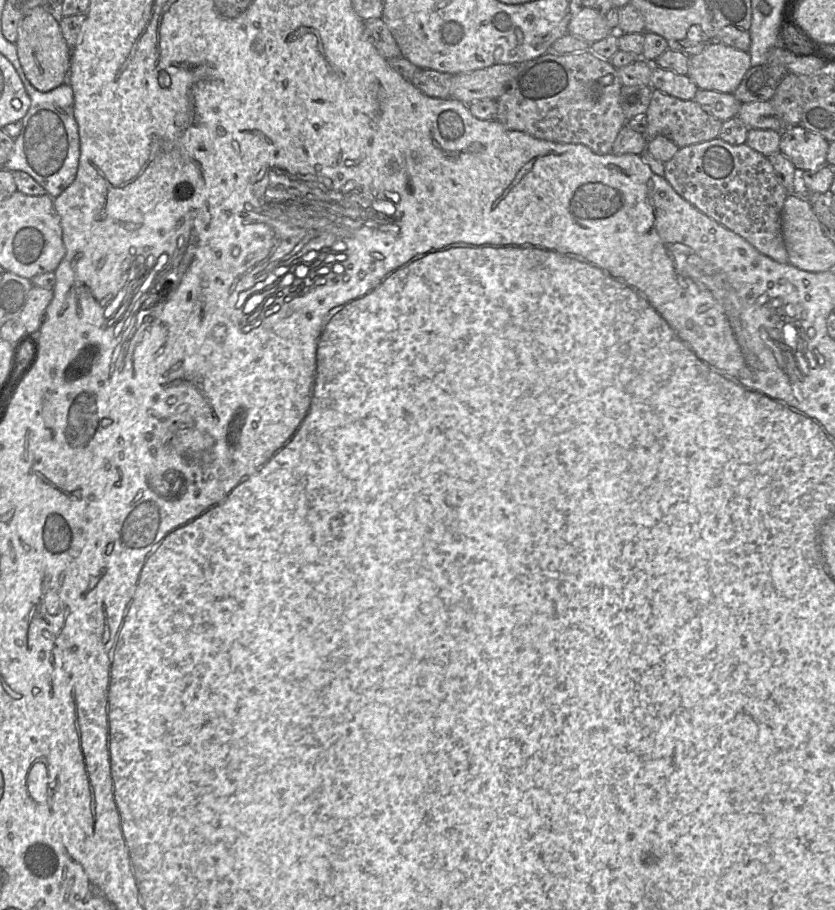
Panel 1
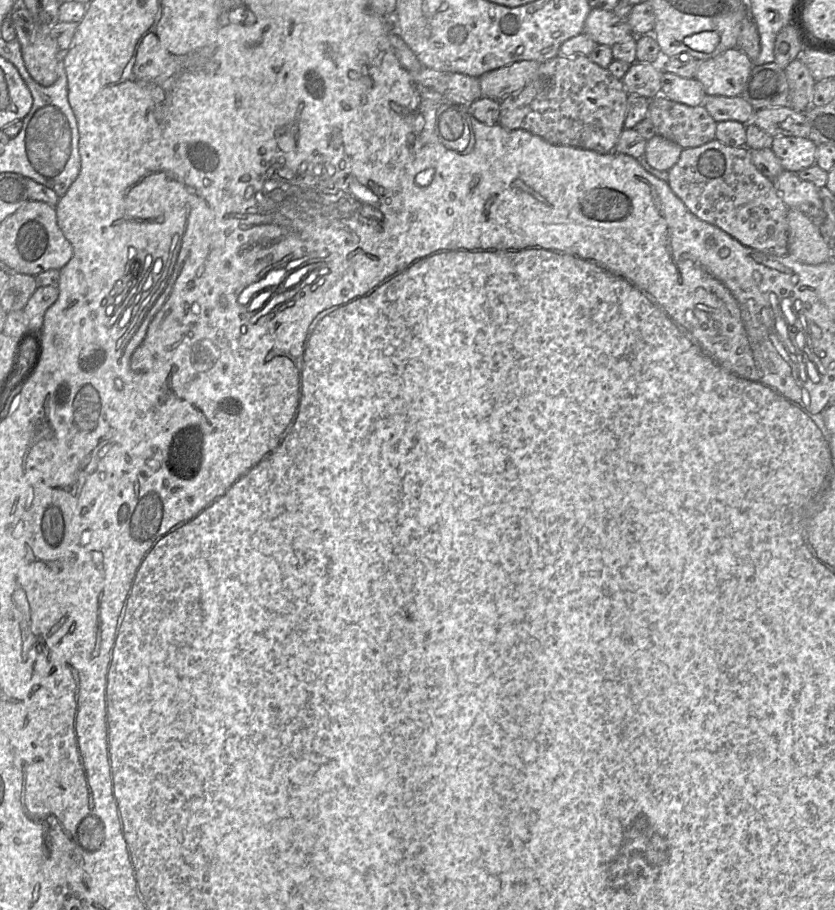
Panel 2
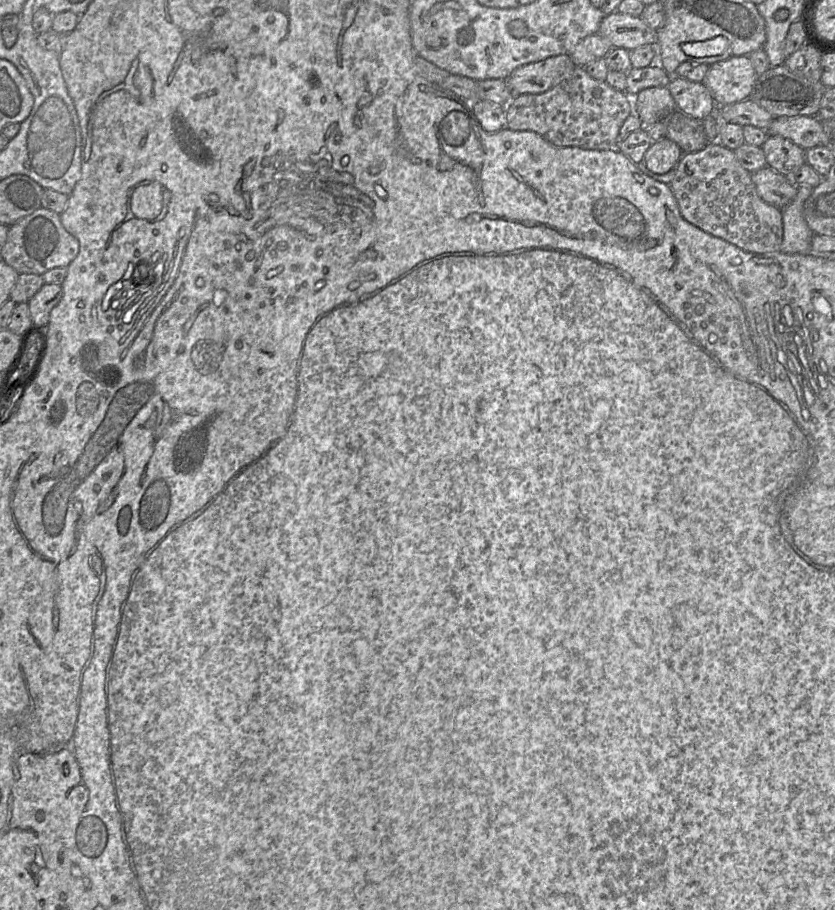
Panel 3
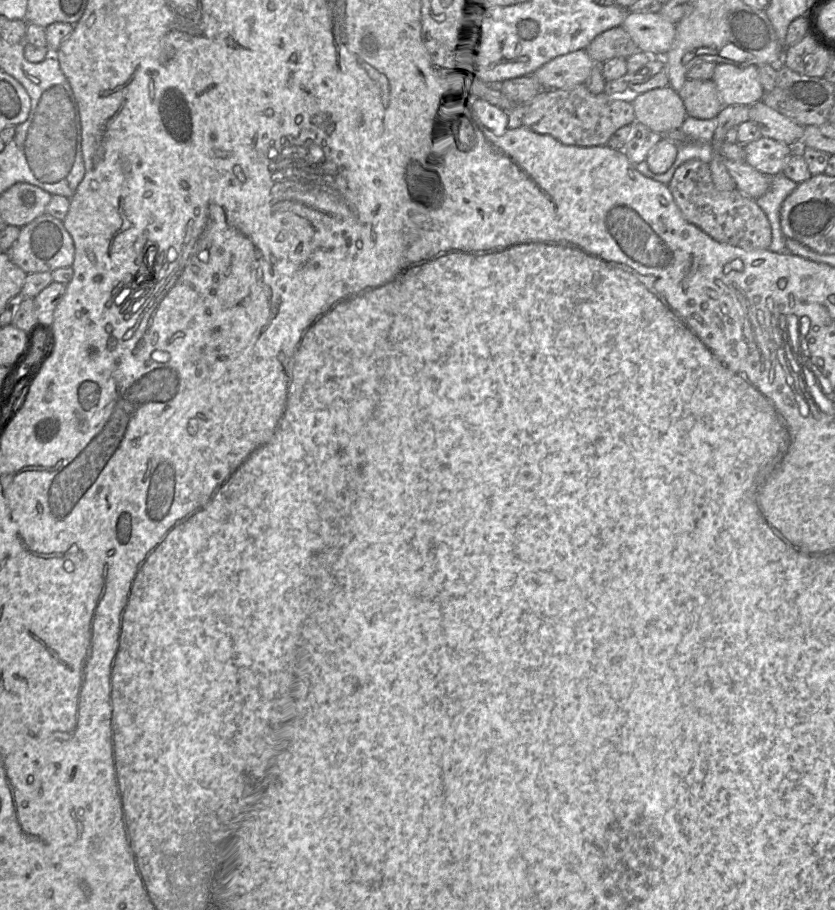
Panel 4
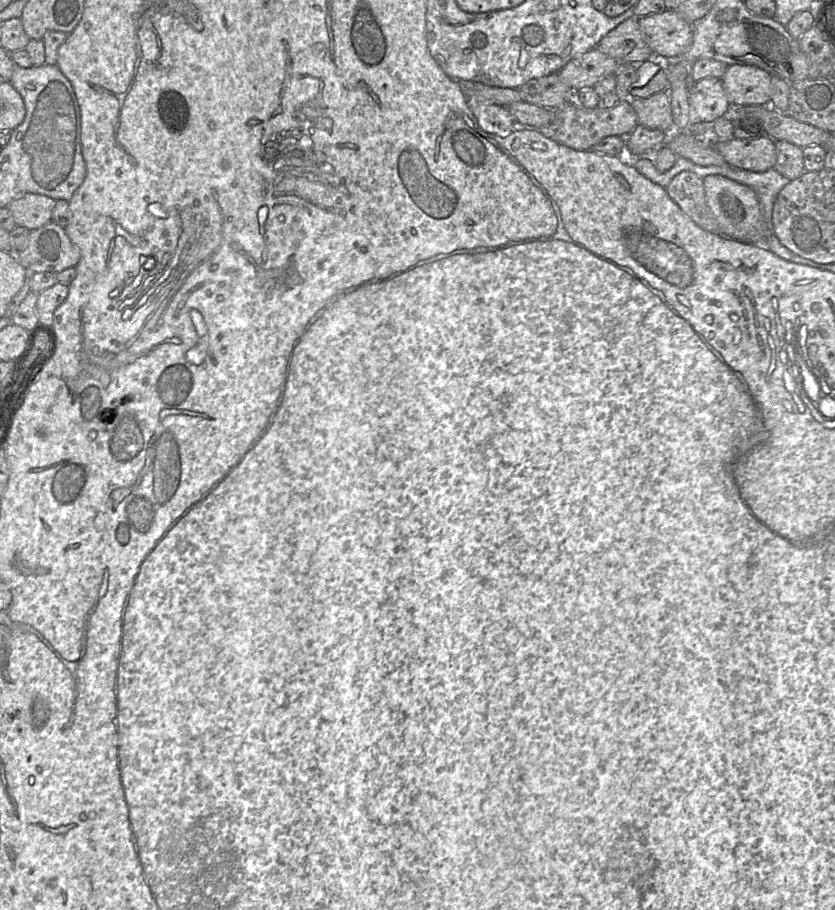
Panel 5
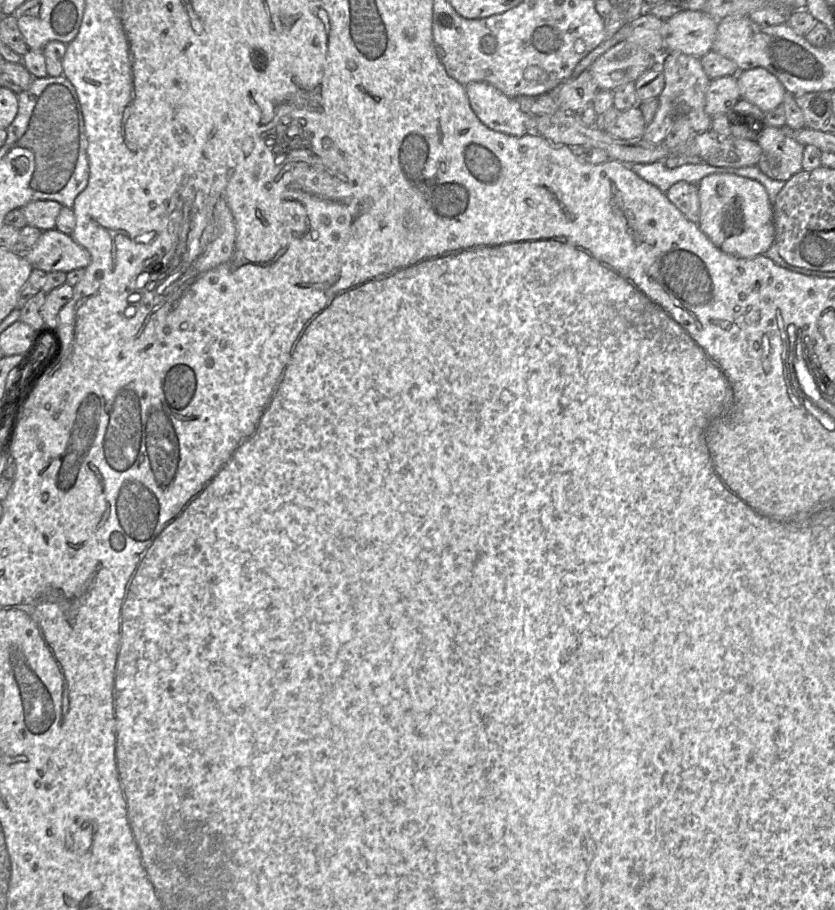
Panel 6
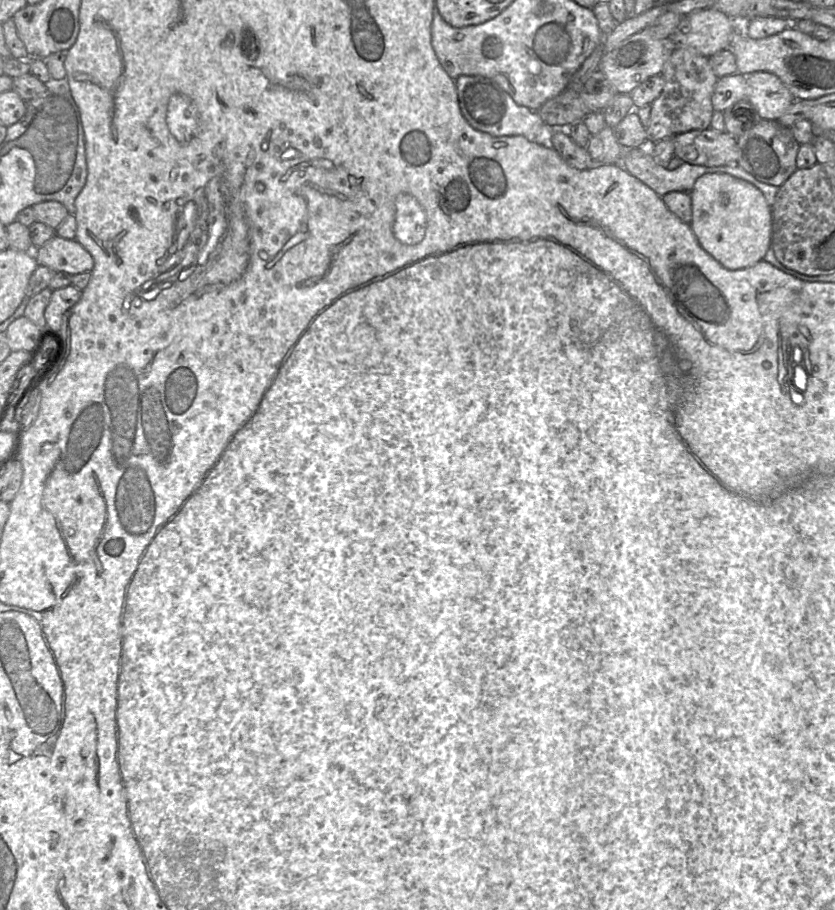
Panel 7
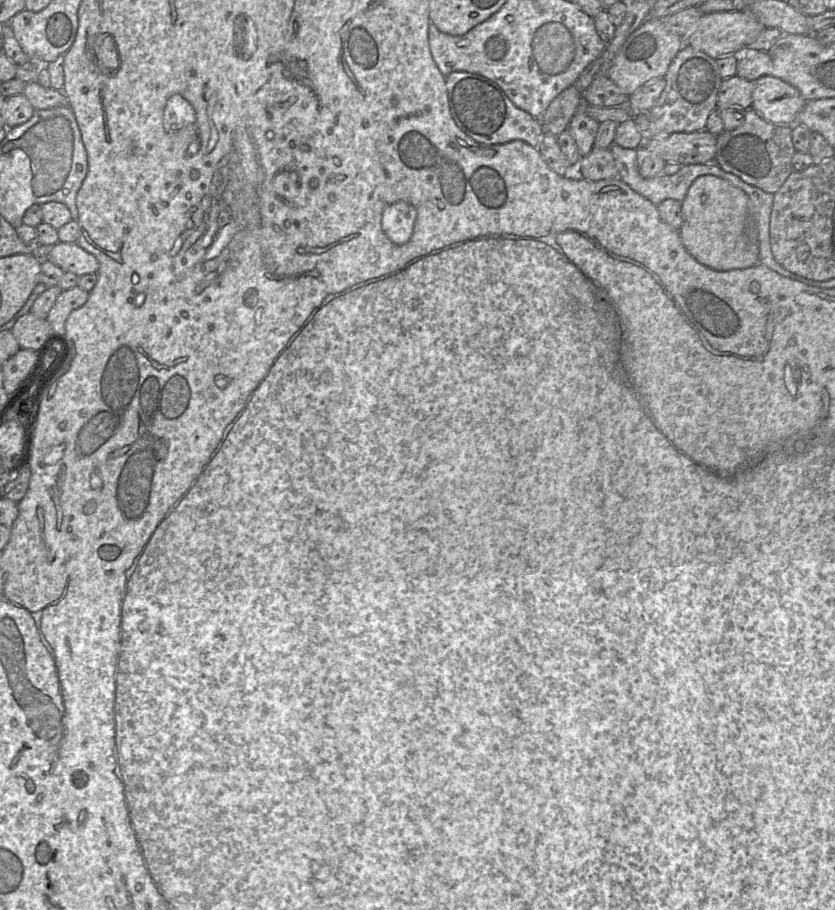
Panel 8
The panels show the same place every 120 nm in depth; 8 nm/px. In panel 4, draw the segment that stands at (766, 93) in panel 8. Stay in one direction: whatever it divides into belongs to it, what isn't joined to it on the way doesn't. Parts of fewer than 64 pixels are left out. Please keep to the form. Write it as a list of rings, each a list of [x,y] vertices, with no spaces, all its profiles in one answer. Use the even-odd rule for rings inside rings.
[[[716,64],[712,80],[723,106],[751,106],[762,100],[765,91],[759,80],[758,69],[753,64]]]

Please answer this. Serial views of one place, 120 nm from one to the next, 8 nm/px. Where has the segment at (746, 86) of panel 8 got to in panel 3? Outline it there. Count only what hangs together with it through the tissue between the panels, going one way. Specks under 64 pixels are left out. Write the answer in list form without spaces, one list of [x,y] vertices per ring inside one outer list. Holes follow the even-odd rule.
[[[672,76],[667,87],[676,103],[676,108],[690,117],[703,121],[713,115],[719,107],[716,106],[709,89],[702,82]]]

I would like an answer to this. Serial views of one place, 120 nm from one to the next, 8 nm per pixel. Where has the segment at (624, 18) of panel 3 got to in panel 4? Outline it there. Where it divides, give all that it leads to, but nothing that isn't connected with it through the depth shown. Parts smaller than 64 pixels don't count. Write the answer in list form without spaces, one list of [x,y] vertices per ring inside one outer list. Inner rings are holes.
[[[628,13],[622,27],[644,53],[667,54],[676,32],[676,24],[660,13]]]

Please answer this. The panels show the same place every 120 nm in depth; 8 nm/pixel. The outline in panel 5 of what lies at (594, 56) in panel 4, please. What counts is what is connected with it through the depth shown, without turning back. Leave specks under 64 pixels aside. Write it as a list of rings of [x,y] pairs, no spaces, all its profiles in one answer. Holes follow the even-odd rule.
[[[632,16],[605,35],[595,47],[620,66],[641,64],[653,53],[639,28],[639,18]]]

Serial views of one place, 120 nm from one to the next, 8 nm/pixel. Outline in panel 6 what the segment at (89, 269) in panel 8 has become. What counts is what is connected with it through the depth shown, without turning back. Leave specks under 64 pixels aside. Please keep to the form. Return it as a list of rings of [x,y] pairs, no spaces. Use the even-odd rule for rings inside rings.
[[[56,228],[42,231],[37,243],[24,256],[33,268],[46,273],[85,269],[91,262],[84,247]]]

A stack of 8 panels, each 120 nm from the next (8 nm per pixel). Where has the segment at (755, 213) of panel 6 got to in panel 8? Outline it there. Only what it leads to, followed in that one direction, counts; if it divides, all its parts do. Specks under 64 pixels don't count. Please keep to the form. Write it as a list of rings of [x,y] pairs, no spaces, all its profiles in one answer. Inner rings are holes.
[[[714,175],[698,177],[682,202],[683,225],[679,229],[686,250],[701,264],[716,271],[745,269],[759,263],[759,235],[750,217],[749,197],[728,181]]]

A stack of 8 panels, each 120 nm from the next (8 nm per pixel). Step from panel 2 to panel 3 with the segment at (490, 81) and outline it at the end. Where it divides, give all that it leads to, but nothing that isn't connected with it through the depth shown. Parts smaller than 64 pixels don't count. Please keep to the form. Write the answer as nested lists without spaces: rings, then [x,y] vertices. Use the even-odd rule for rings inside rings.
[[[569,54],[551,56],[516,68],[505,83],[512,96],[543,93],[568,77],[575,67]]]

